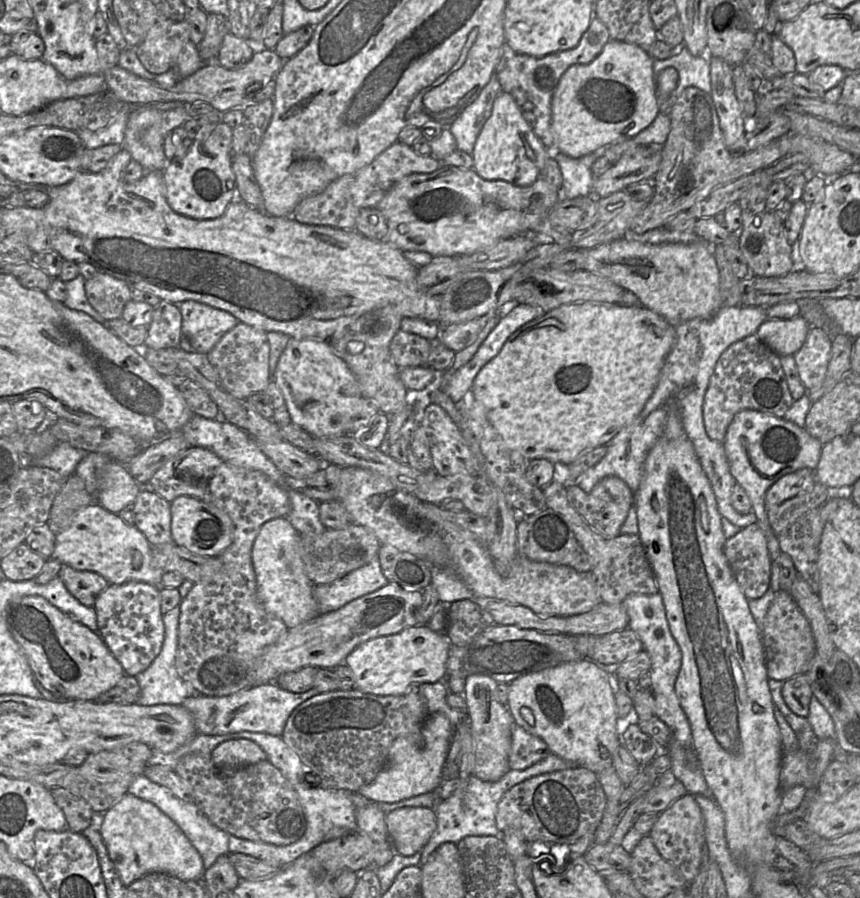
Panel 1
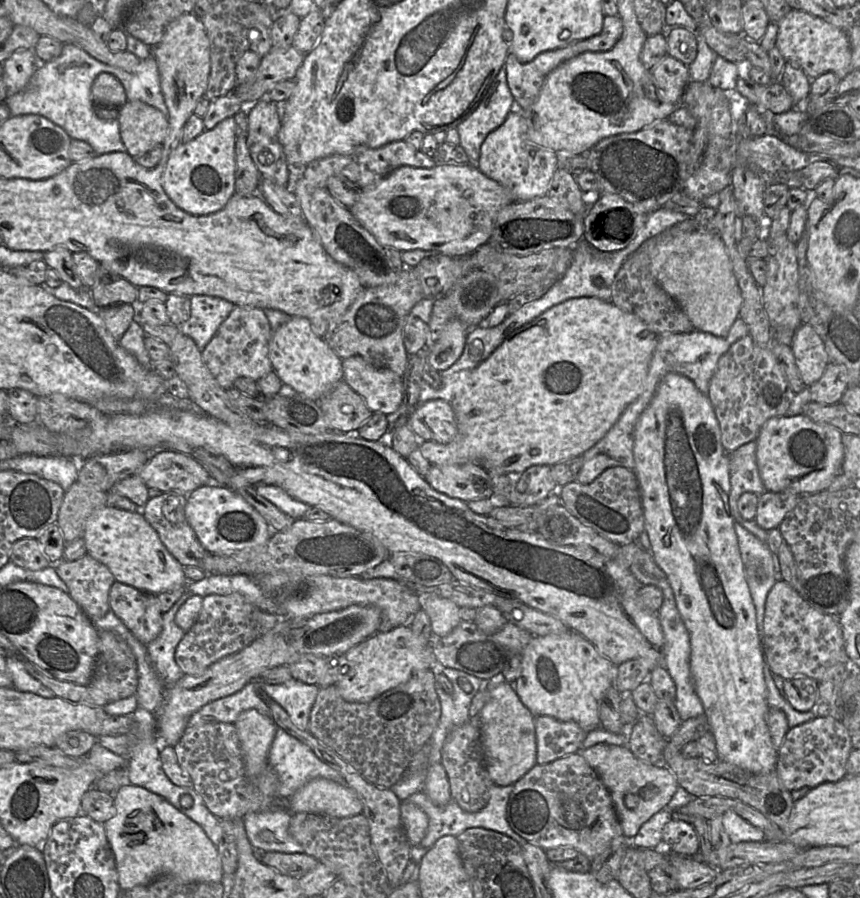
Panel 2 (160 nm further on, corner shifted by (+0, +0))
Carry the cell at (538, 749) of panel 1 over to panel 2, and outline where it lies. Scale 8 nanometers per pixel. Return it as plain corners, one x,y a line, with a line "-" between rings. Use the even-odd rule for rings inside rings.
535,716
536,761
545,765
566,755
578,753
588,732
574,721

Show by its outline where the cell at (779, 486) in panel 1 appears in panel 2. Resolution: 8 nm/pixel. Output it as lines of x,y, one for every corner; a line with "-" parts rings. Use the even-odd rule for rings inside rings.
764,491
758,498
755,520
769,531
777,528
784,517
795,507
801,494
788,491

